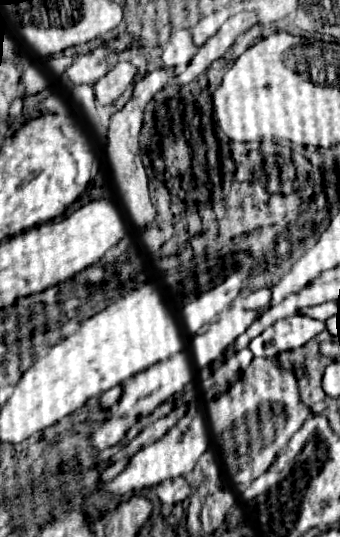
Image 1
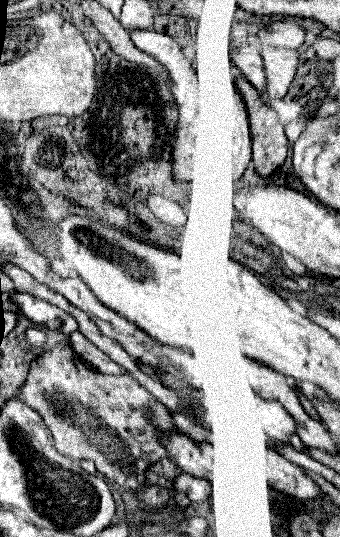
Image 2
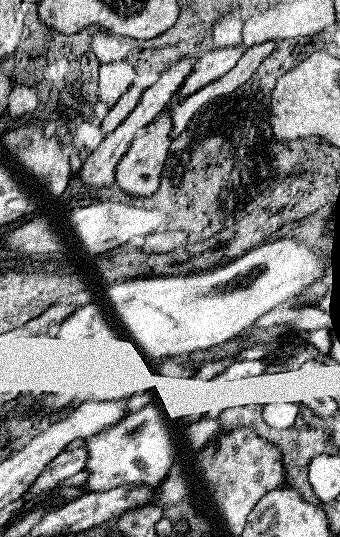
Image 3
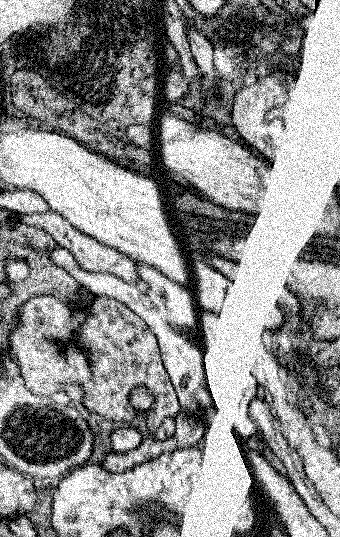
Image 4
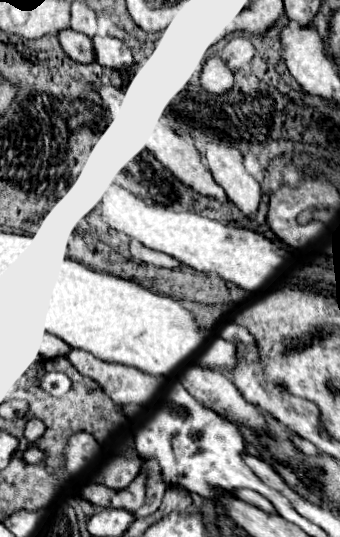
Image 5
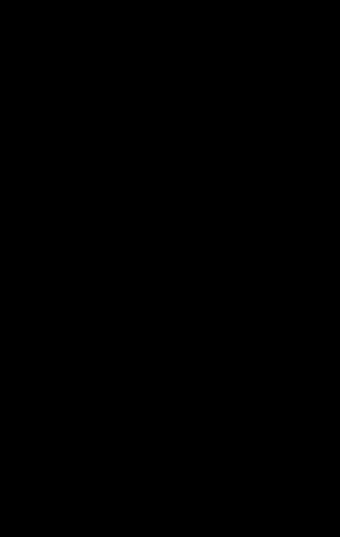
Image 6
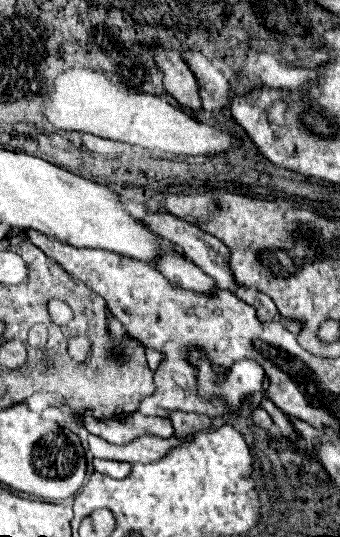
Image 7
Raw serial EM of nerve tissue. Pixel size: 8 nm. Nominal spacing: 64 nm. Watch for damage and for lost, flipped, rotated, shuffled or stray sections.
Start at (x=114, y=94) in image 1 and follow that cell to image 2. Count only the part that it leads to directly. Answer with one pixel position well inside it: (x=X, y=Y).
(x=246, y=57)

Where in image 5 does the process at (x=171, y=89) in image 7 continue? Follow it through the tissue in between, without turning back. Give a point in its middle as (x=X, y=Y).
(x=179, y=155)

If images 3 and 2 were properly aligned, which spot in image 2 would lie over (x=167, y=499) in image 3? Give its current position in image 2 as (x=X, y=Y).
(x=179, y=465)

